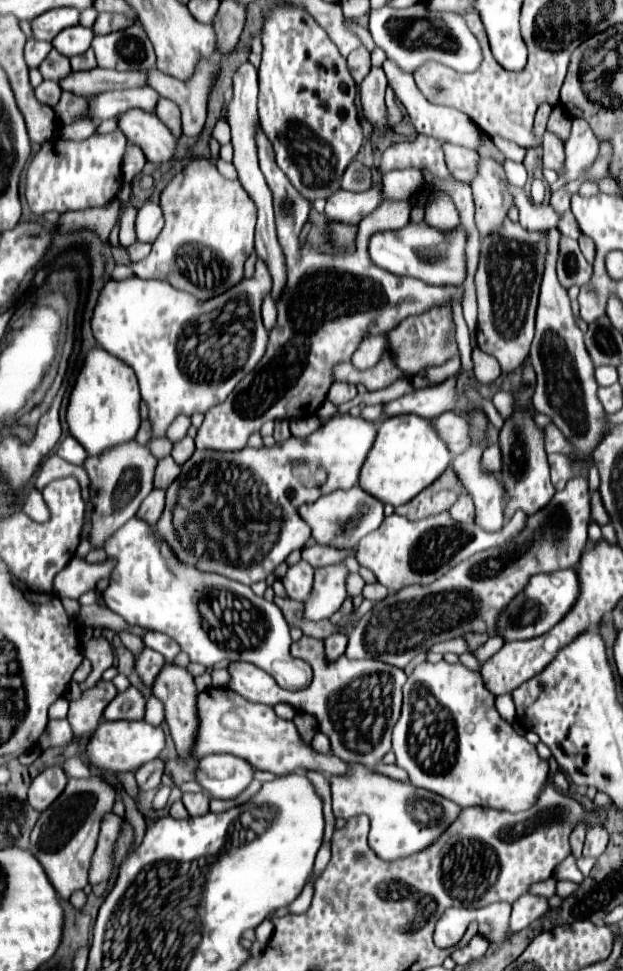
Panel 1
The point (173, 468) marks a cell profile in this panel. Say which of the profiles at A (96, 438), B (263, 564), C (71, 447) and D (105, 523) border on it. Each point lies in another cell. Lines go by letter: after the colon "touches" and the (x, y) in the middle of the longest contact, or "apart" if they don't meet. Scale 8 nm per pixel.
A: apart
B: touches (174, 478)
C: apart
D: touches (154, 474)

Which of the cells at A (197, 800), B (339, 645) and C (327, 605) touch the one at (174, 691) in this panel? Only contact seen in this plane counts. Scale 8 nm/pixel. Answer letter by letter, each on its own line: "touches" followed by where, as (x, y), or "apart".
A: apart
B: apart
C: apart

